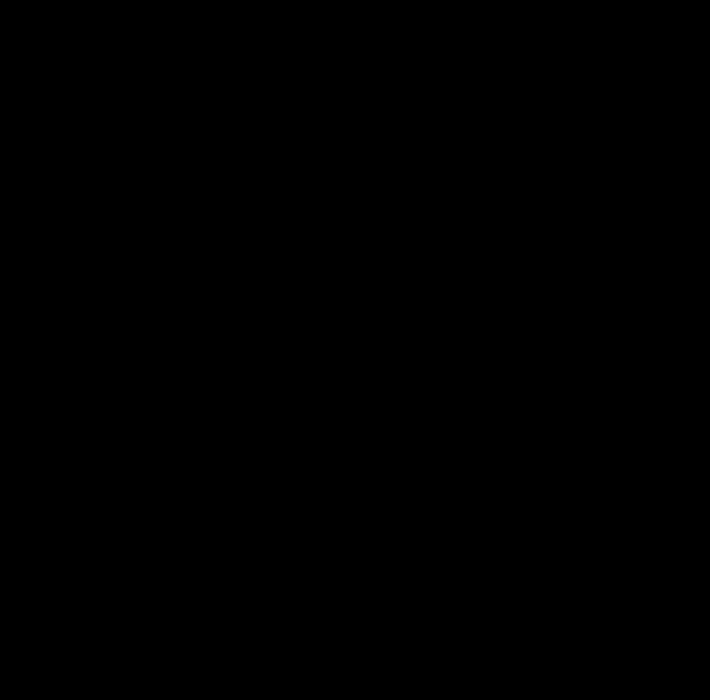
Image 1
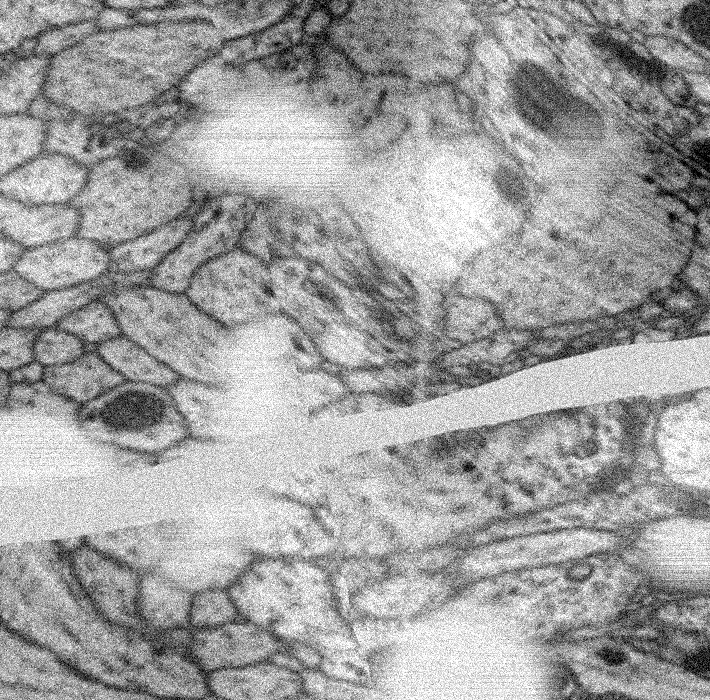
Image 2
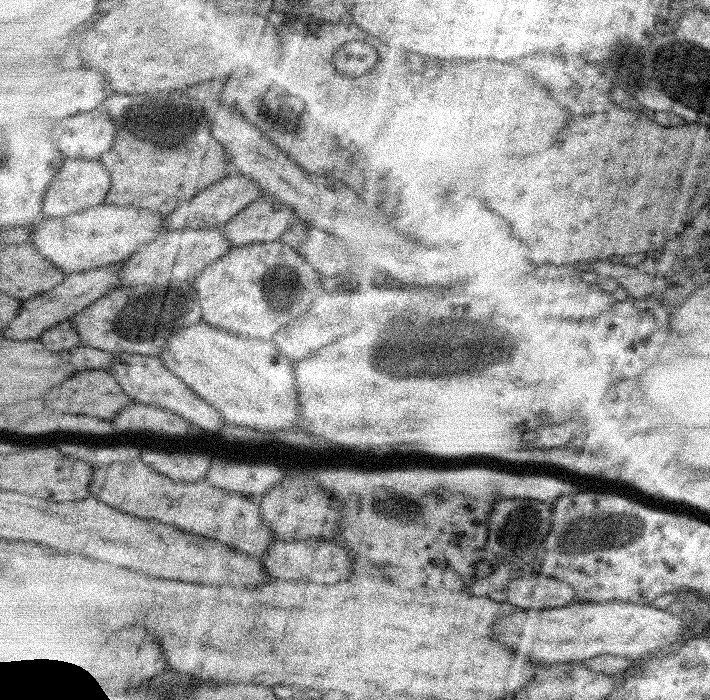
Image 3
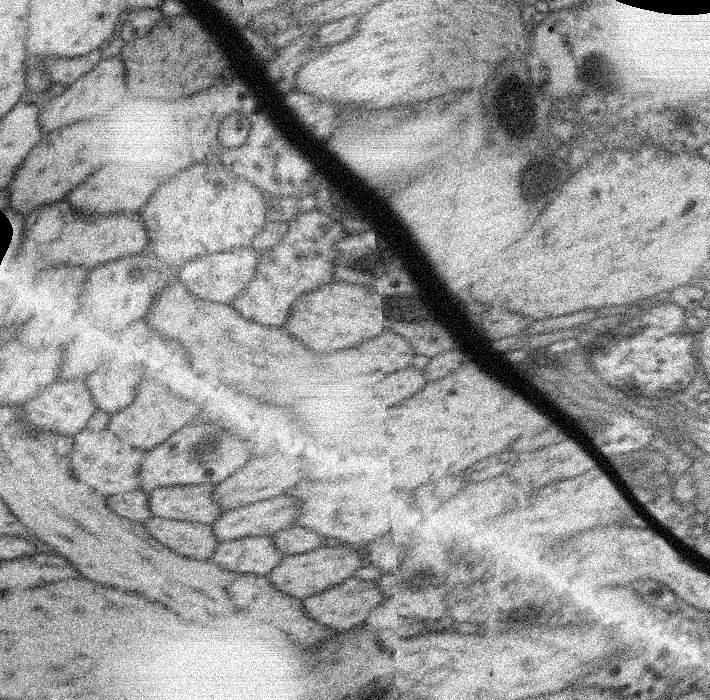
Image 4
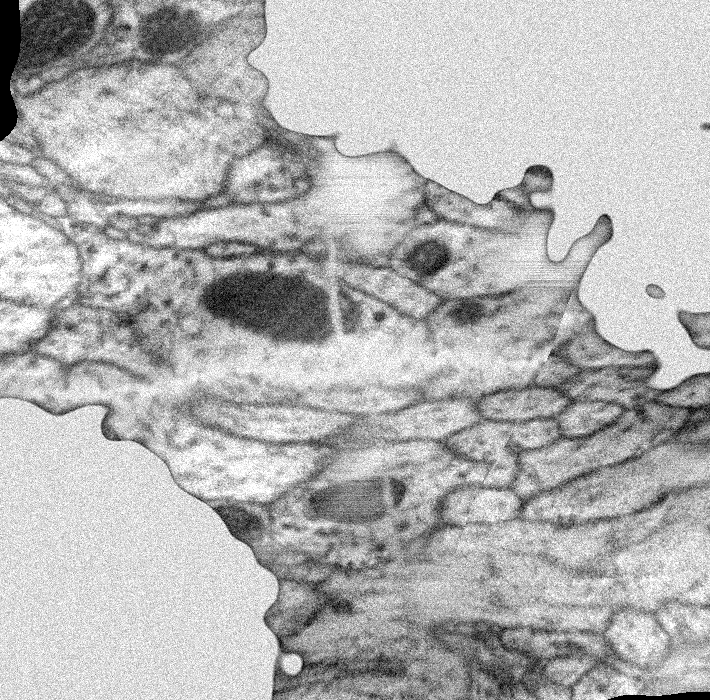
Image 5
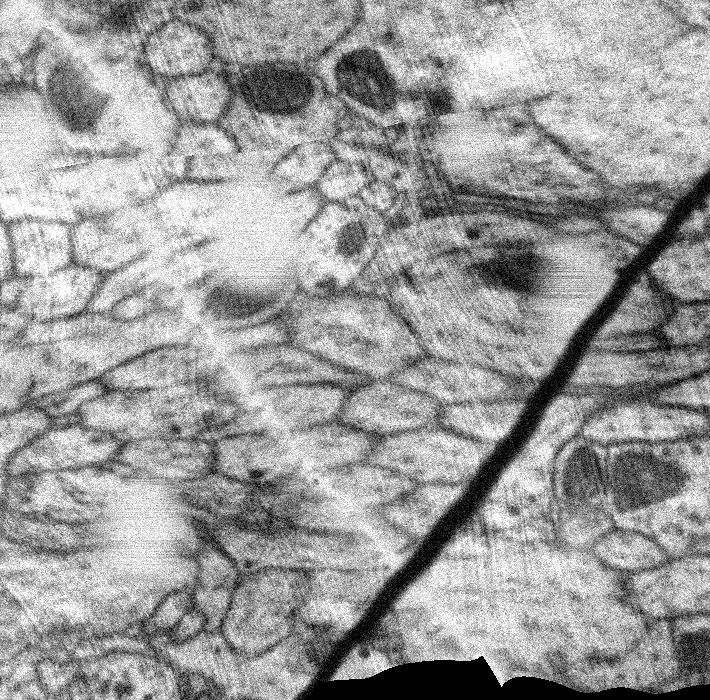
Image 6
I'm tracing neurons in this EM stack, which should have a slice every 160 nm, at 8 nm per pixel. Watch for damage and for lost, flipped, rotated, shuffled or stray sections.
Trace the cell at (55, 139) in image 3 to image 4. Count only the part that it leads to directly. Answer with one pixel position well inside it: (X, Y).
(126, 188)

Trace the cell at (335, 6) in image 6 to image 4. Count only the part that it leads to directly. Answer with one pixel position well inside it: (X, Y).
(175, 56)

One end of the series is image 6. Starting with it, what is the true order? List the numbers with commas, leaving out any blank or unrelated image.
6, 3, 5, 2, 4

